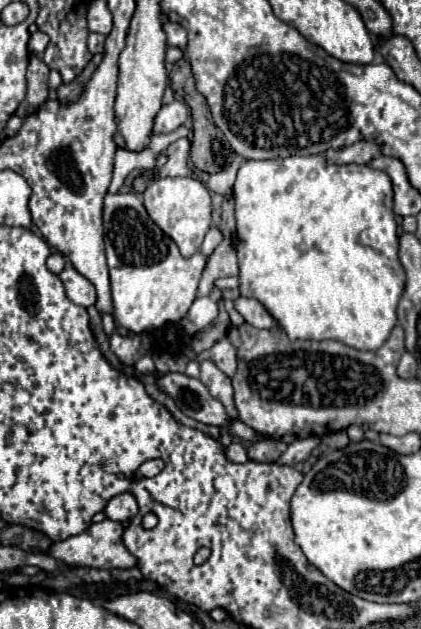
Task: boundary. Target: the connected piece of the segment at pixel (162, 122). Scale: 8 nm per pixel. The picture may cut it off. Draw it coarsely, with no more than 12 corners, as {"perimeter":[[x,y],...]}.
{"perimeter":[[176,99],[162,105],[152,135],[172,133],[188,119],[190,109]]}

